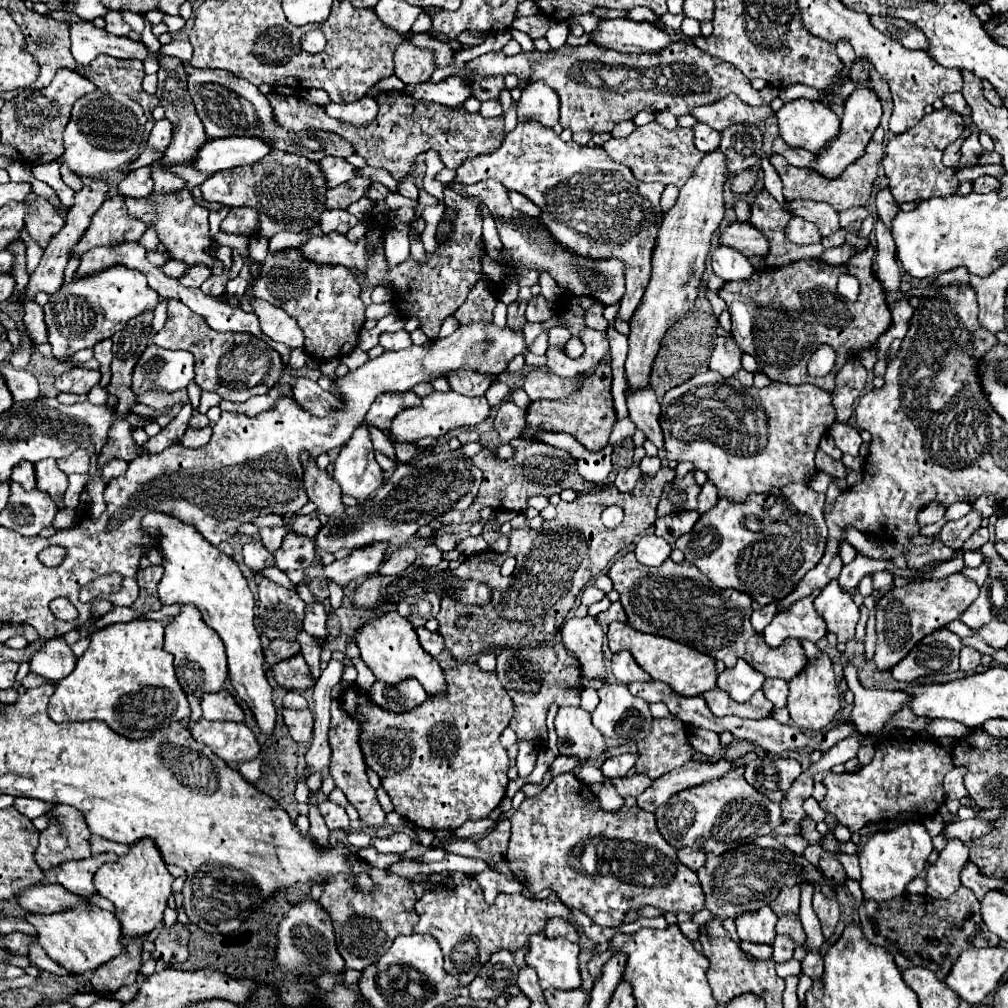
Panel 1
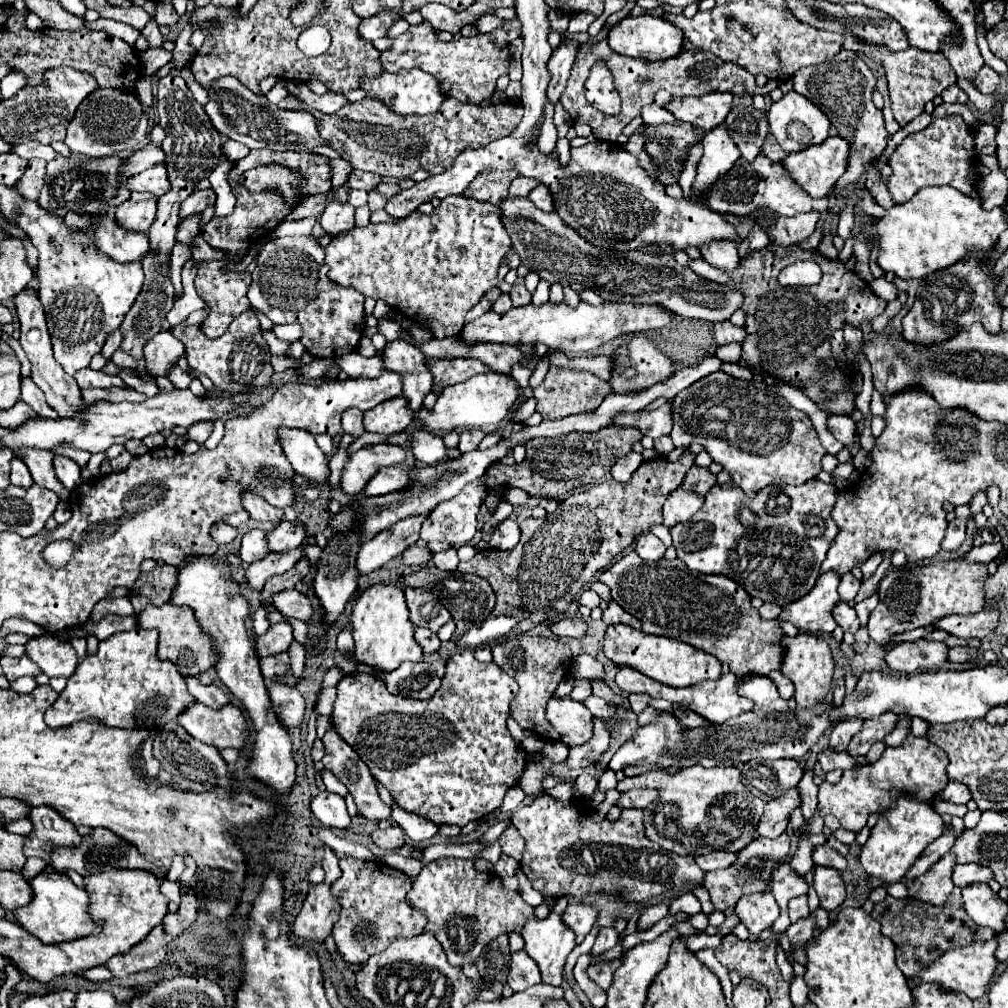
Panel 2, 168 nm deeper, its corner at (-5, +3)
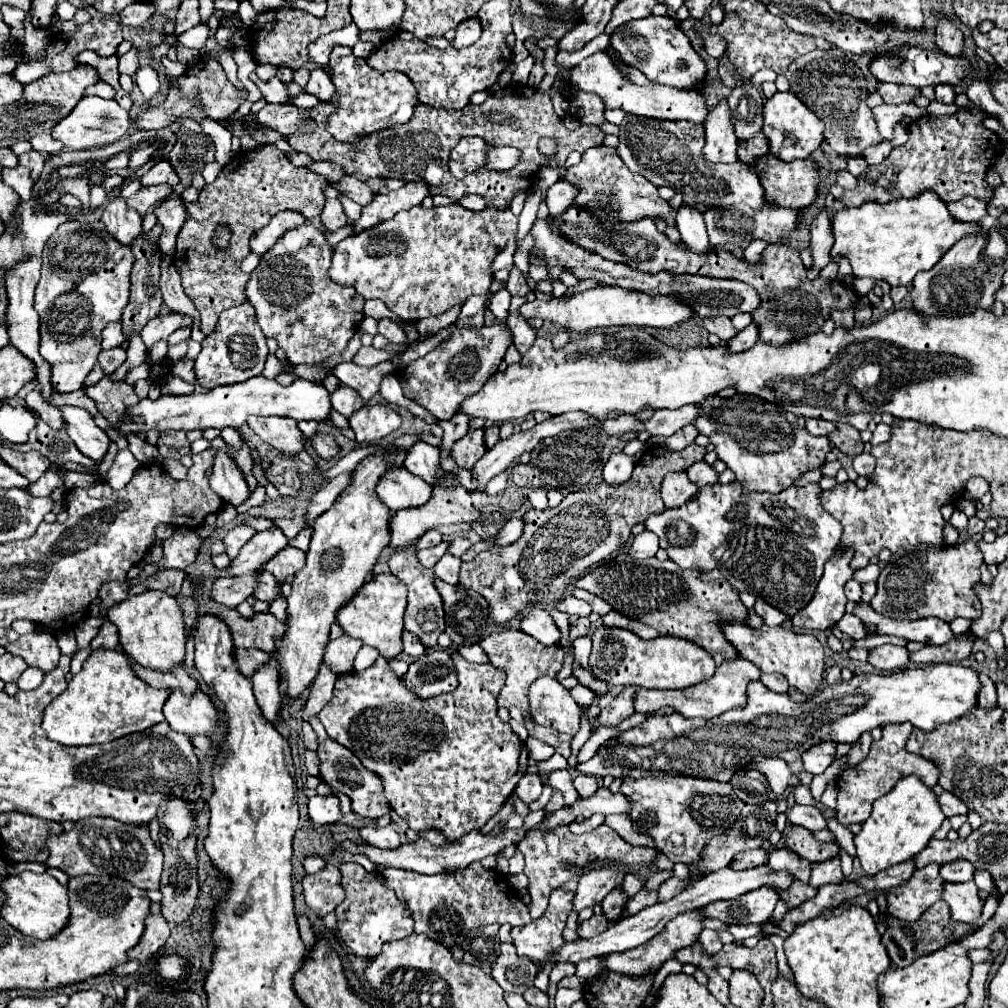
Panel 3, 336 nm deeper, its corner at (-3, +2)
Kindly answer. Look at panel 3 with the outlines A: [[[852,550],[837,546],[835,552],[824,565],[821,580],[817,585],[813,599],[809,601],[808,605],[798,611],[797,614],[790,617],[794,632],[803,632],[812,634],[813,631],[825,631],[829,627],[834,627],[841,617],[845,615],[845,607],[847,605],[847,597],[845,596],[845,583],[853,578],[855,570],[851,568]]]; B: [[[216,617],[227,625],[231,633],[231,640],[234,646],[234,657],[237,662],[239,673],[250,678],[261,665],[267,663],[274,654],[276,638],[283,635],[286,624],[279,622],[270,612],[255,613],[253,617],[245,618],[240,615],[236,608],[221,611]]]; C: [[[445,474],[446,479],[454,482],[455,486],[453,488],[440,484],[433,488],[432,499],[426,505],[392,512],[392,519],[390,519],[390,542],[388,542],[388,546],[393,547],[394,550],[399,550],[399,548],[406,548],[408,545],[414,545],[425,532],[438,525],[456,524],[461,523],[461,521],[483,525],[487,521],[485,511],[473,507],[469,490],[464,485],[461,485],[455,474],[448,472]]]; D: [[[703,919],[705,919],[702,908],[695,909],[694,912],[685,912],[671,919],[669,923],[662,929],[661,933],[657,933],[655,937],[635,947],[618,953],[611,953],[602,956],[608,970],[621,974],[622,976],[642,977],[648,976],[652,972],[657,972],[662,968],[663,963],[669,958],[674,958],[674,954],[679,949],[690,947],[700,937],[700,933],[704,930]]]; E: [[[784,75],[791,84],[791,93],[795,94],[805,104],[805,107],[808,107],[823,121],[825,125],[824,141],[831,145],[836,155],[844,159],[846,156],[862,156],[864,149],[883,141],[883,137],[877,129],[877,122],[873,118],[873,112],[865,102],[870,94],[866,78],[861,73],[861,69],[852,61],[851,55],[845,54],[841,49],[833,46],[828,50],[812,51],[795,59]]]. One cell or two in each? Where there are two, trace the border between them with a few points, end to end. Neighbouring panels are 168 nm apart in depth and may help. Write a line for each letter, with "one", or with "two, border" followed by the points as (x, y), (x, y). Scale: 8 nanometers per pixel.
A: one
B: two, border (234, 648), (255, 647), (263, 650), (270, 657)
C: one
D: one
E: one

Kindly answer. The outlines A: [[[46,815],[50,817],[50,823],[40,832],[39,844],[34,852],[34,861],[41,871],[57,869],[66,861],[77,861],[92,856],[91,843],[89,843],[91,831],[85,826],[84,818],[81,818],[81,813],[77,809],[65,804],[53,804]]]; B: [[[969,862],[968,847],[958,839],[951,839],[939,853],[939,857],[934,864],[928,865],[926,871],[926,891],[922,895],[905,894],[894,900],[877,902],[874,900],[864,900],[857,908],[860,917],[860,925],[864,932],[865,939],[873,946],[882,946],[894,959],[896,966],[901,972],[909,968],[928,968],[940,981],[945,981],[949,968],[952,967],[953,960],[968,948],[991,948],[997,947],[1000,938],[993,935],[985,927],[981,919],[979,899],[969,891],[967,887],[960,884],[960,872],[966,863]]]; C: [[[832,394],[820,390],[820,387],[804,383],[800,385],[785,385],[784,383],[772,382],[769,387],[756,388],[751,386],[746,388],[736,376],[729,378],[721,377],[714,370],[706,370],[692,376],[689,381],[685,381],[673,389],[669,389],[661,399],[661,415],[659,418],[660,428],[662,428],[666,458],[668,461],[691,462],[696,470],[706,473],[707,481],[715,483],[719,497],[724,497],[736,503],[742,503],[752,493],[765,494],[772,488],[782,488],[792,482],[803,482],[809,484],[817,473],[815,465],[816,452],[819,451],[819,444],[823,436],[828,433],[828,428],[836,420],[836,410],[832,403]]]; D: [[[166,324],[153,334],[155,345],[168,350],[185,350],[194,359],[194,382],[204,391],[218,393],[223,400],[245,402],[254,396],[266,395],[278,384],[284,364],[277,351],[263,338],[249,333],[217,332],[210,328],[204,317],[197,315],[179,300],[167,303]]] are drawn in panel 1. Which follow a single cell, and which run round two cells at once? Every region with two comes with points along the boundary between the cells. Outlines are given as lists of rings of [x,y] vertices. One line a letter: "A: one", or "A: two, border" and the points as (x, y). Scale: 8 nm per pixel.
A: one
B: two, border (960, 885), (946, 898), (935, 899), (925, 894)
C: one
D: one

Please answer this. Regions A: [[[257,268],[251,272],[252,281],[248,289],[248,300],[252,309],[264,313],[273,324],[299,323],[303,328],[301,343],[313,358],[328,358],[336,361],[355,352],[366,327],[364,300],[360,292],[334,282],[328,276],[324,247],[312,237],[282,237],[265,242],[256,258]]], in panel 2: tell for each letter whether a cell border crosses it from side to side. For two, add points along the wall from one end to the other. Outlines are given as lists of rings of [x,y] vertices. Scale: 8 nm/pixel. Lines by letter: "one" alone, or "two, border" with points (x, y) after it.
A: one

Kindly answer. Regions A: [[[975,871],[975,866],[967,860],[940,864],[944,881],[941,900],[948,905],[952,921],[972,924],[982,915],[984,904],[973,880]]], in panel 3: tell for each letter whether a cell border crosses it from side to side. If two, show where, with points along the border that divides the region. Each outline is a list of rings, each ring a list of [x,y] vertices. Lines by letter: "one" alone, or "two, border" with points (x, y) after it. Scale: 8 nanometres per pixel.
A: two, border (972, 880), (958, 882), (944, 882)

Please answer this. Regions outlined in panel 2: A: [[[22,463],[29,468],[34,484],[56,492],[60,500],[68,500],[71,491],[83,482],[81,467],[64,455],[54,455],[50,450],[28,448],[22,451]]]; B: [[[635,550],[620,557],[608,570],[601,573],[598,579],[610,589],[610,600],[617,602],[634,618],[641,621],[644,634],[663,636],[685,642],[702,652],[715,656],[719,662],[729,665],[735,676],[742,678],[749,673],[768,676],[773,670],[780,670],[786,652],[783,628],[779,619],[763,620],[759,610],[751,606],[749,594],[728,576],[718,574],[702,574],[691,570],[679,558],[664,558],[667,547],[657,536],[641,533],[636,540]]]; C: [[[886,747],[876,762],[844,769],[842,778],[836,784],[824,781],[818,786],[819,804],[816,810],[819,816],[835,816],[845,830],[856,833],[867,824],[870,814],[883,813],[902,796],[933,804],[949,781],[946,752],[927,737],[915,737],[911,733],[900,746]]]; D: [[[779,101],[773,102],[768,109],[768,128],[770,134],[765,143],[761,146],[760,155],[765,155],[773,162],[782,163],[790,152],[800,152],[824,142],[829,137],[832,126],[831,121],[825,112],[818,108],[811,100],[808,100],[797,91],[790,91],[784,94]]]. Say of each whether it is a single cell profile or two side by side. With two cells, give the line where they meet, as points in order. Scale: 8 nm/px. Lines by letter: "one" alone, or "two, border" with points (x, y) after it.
A: two, border (54, 455), (52, 464), (56, 477), (70, 491)
B: two, border (633, 551), (649, 561), (663, 557)
C: one
D: two, border (770, 134), (779, 144), (789, 153)

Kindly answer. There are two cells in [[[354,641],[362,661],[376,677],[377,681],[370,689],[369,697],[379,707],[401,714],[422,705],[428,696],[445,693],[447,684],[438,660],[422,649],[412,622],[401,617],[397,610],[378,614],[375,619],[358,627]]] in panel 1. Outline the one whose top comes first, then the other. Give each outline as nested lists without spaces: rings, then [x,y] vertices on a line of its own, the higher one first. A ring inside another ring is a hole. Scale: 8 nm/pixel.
[[[397,610],[378,614],[375,619],[358,627],[354,641],[362,661],[374,673],[376,680],[384,681],[386,684],[396,684],[412,677],[424,686],[429,696],[440,696],[445,693],[447,684],[438,660],[422,649],[412,622],[408,618],[401,617]]]
[[[412,677],[403,679],[400,683],[386,684],[384,681],[375,681],[369,691],[373,703],[391,713],[405,713],[417,705],[422,705],[428,700],[424,686]]]

